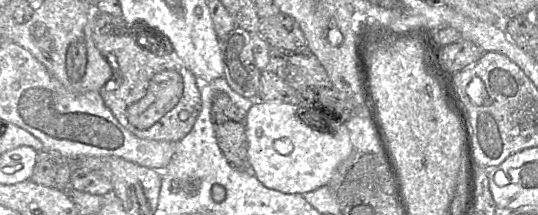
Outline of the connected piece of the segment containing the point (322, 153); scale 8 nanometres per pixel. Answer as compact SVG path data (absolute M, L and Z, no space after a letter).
M257 100L245 114L248 172L269 189L303 194L329 185L340 163L354 152L349 132L341 139L336 120L332 126L324 126L322 122L305 125L299 119L298 110L307 109L284 102Z

